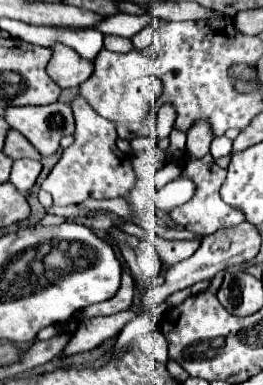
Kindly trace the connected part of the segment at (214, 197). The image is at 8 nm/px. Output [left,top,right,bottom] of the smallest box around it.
[170,155,244,237]

